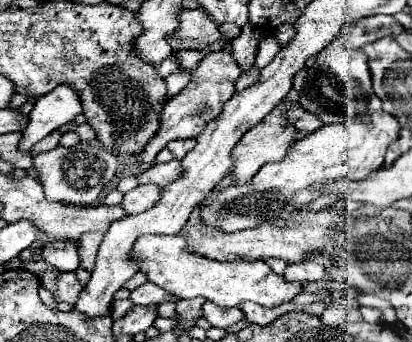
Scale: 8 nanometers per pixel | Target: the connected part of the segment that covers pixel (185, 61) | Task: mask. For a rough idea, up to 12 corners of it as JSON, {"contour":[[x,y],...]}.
{"contour":[[180,51],[180,69],[194,71],[208,51]]}

